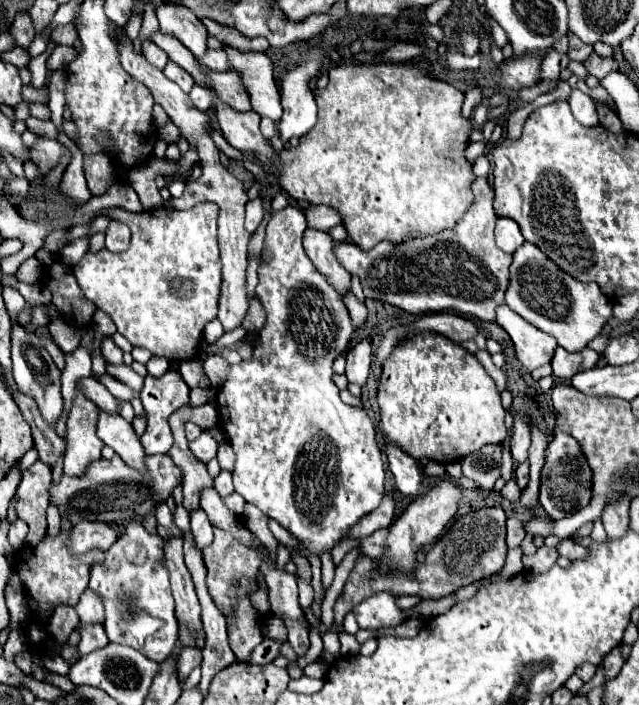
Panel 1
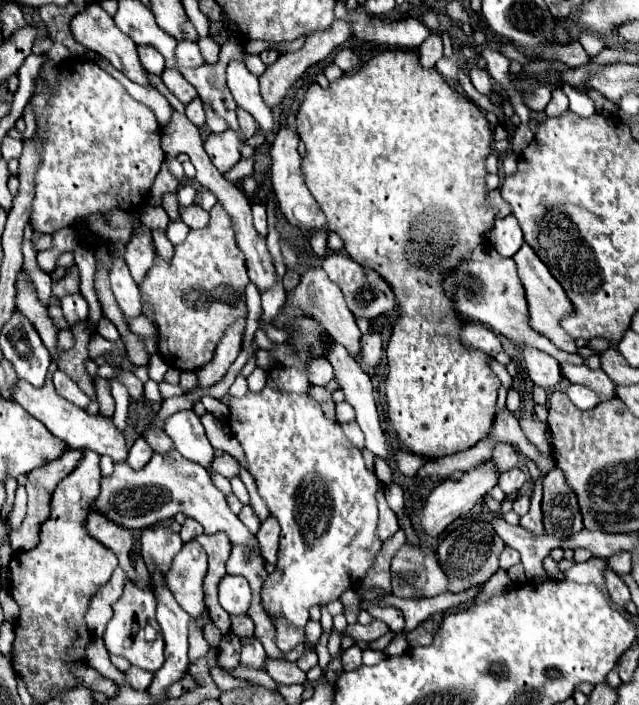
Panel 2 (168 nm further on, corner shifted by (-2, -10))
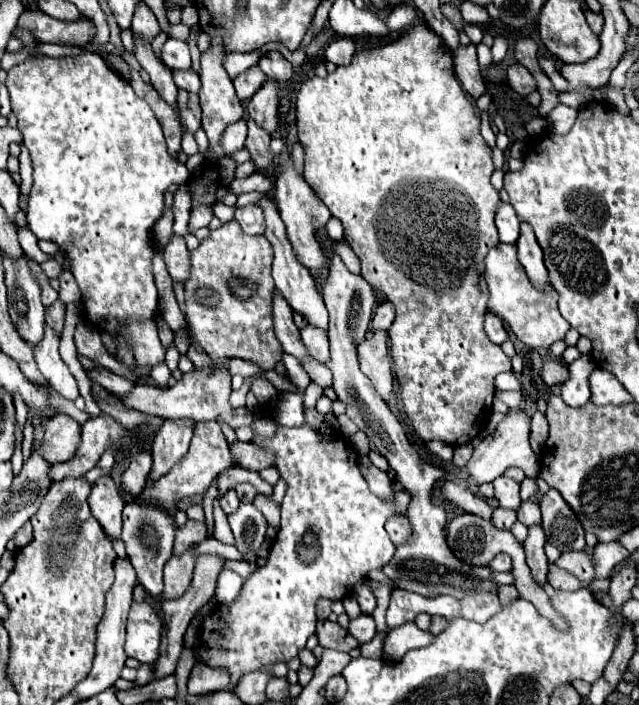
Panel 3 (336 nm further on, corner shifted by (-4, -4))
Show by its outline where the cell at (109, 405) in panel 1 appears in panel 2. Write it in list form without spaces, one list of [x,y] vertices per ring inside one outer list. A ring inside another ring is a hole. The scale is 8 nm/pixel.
[[[55,370],[55,372],[53,372],[53,384],[55,384],[55,390],[57,390],[63,398],[67,398],[69,402],[77,404],[79,408],[85,408],[85,406],[87,406],[89,398],[79,390],[79,386],[77,386],[75,382],[71,382],[71,378],[69,378],[65,372]]]

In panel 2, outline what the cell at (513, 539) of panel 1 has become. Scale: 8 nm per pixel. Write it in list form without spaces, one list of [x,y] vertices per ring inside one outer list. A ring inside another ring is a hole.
[[[505,548],[503,552],[501,552],[501,568],[503,570],[507,570],[507,568],[511,568],[513,564],[517,564],[519,562],[519,552],[515,552],[513,548]]]

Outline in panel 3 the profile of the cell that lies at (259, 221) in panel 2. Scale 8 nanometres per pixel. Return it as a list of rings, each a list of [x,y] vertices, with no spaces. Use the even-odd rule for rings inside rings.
[[[247,204],[243,208],[237,208],[235,220],[241,224],[241,228],[247,234],[263,234],[265,232],[265,216],[261,206],[257,204]]]

